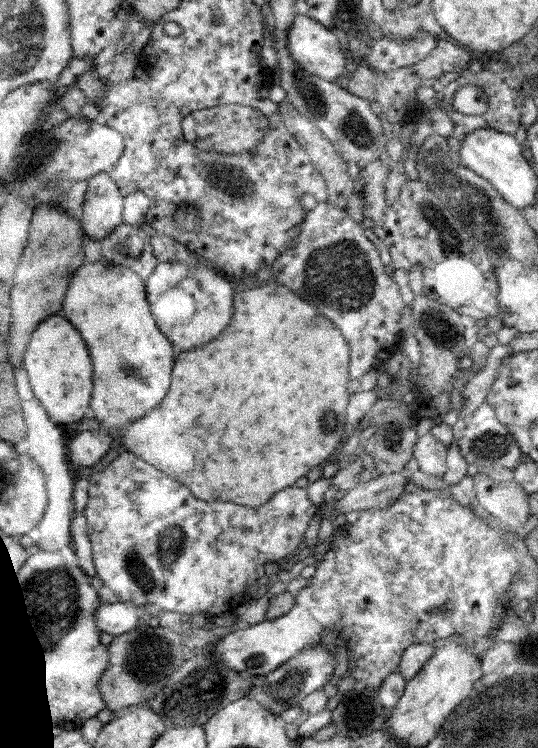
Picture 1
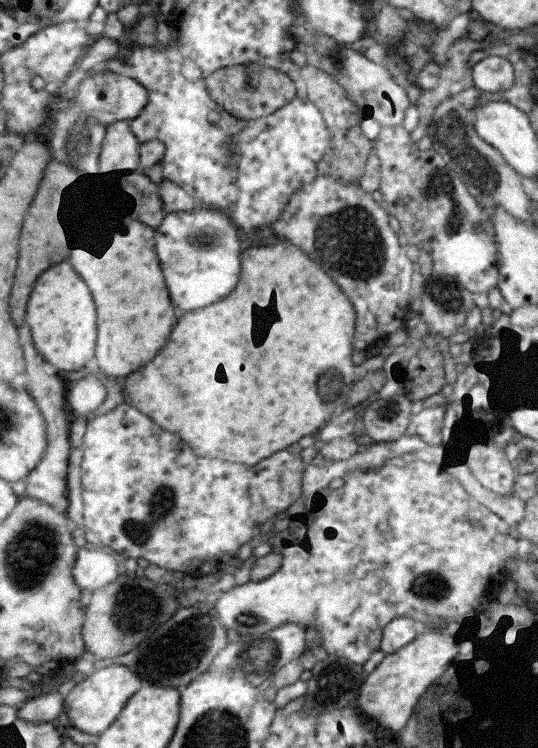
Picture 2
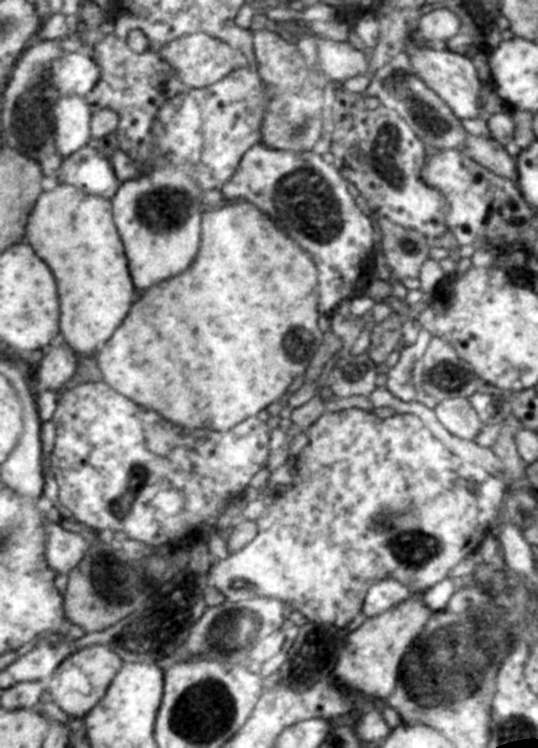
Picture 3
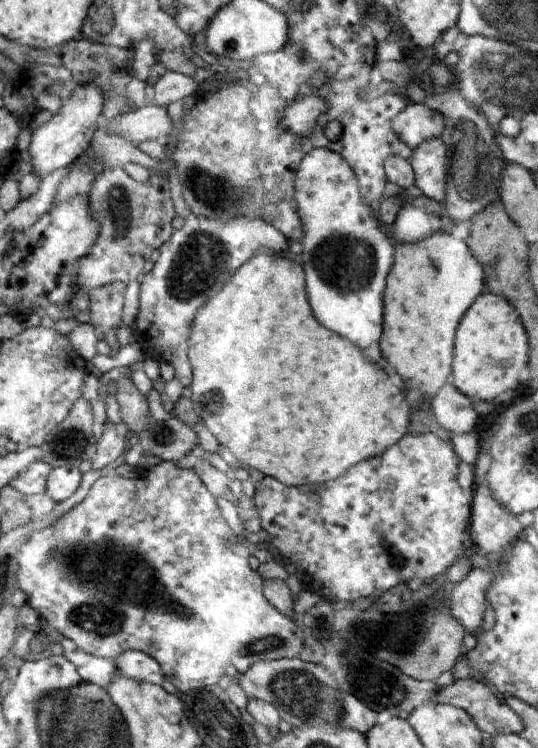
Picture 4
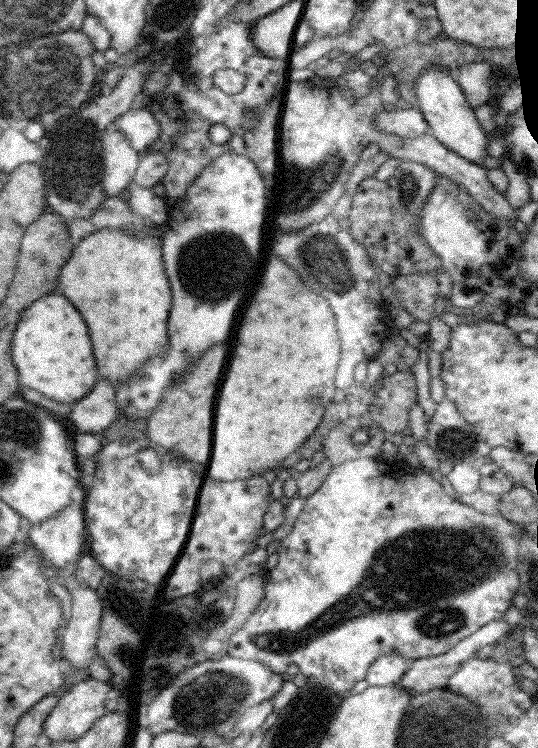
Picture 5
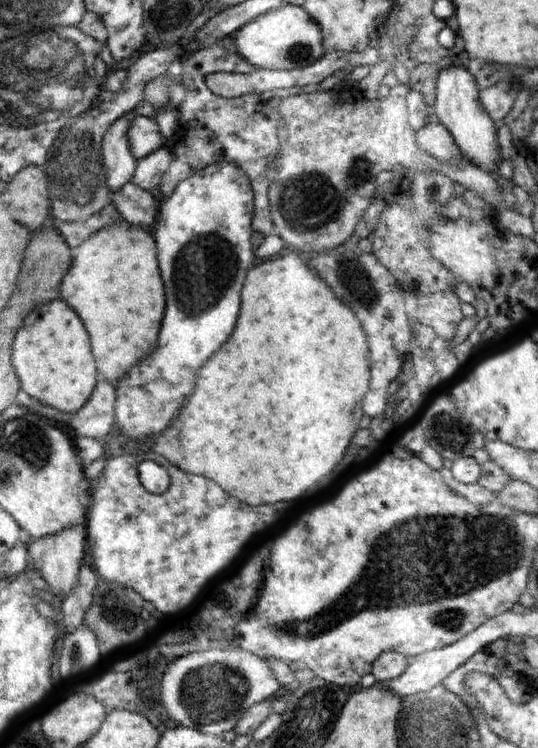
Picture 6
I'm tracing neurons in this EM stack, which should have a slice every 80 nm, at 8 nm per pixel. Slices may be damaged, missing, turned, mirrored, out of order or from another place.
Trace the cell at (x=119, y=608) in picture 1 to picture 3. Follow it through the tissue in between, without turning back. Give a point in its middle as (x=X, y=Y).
(x=64, y=550)

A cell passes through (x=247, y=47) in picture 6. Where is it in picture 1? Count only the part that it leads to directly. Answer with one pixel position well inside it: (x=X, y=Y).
(x=315, y=48)

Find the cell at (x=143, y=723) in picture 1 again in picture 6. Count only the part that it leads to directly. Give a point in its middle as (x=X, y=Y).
(x=66, y=728)

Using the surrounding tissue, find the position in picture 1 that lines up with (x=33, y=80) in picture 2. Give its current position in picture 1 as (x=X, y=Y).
(x=15, y=136)

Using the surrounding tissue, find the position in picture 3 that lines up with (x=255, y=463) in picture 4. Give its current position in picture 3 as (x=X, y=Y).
(x=261, y=405)

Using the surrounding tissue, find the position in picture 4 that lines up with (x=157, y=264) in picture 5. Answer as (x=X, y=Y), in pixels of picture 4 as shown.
(x=393, y=261)

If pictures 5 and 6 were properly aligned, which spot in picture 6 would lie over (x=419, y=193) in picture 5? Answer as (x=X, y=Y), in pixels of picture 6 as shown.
(x=444, y=213)

